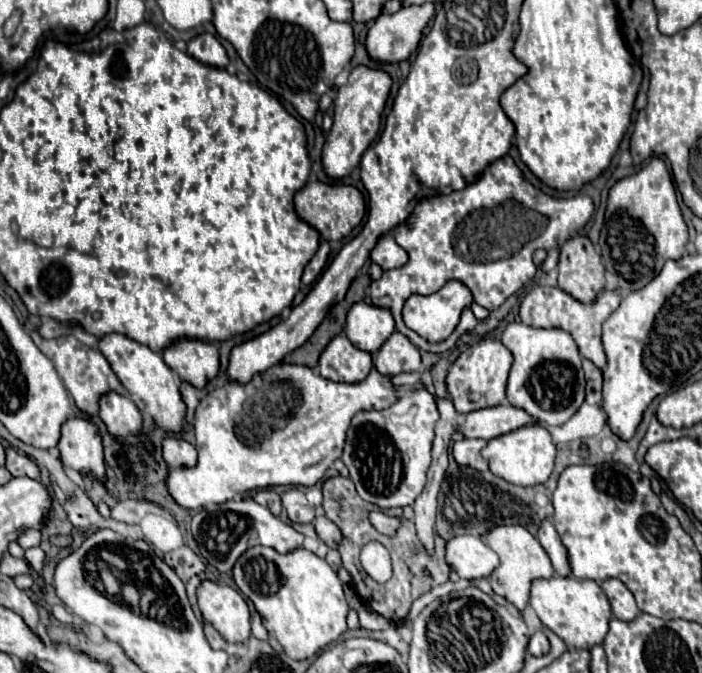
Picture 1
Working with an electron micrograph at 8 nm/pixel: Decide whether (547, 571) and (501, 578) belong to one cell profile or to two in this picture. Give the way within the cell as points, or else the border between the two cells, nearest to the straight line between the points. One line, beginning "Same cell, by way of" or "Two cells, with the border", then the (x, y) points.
Same cell, by way of (524, 568)

